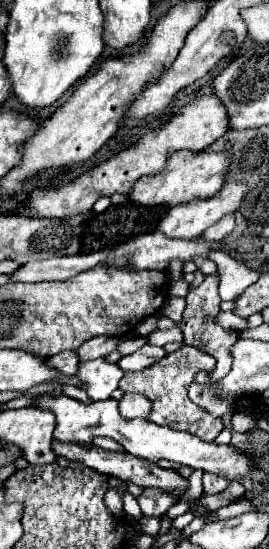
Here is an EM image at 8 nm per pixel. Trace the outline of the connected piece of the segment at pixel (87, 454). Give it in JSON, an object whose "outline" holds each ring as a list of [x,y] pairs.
{"outline":[[[56,441],[52,445],[52,449],[54,449],[56,455],[66,457],[68,461],[82,461],[88,467],[100,471],[100,473],[106,473],[110,477],[118,477],[122,481],[132,481],[132,483],[136,483],[140,487],[160,487],[160,489],[164,489],[164,491],[168,491],[168,493],[172,493],[176,497],[180,497],[186,491],[186,487],[188,487],[186,479],[182,479],[176,471],[160,469],[156,463],[148,463],[146,459],[136,459],[136,457],[132,457],[128,453],[112,453],[112,451],[104,451],[104,449],[96,447],[96,445],[76,447],[74,443],[56,443]]]}

